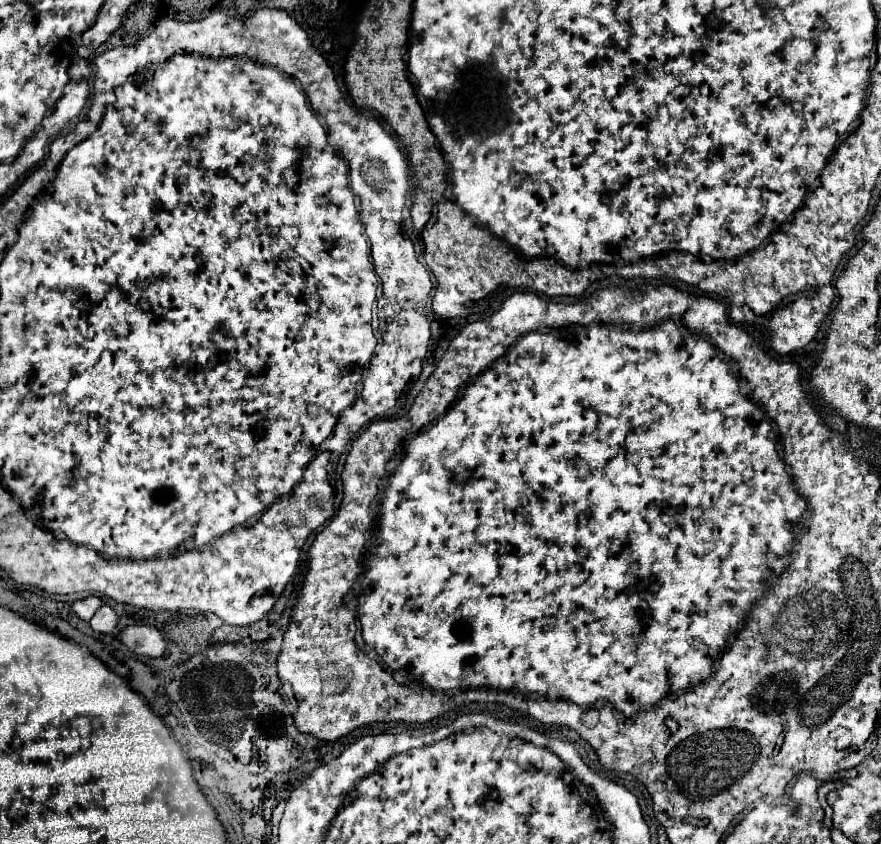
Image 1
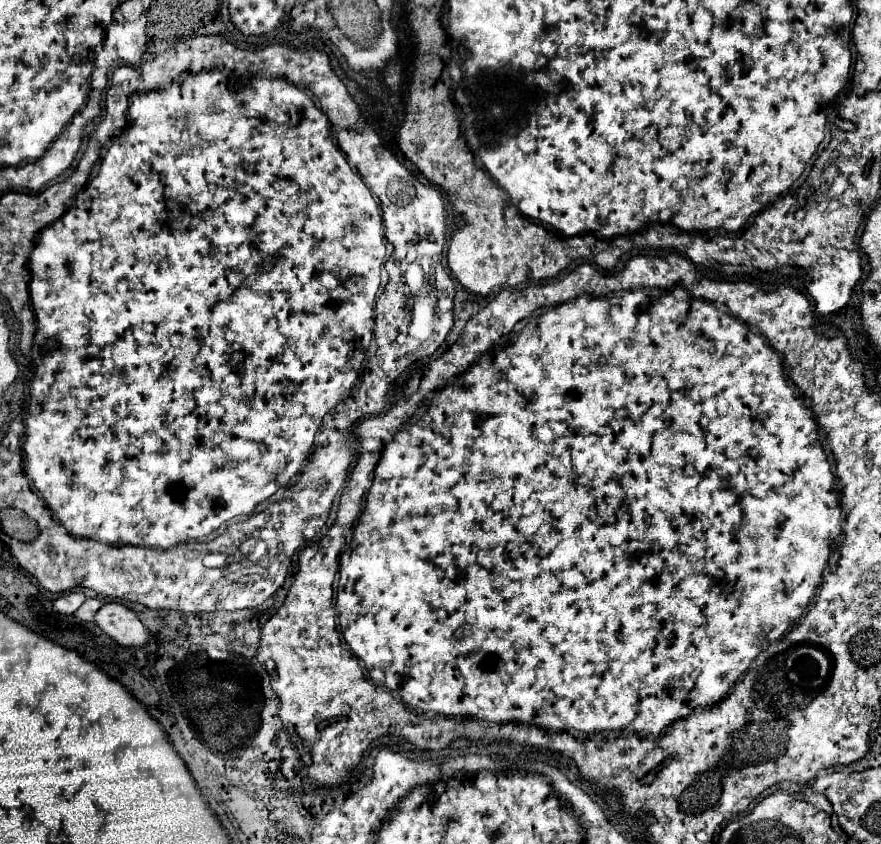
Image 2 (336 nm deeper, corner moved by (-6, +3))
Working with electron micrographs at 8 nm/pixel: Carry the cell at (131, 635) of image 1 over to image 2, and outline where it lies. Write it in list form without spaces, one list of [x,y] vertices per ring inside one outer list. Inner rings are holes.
[[[117,602],[103,604],[95,614],[95,624],[123,646],[145,646],[149,640],[149,632],[137,614]]]

